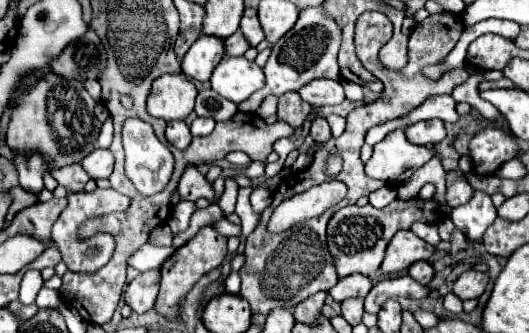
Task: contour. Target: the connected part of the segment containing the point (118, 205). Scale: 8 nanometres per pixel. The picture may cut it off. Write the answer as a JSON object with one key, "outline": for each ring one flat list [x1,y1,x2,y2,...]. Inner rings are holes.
{"outline":[[95,189,91,193,69,193,69,205,63,209,63,213,59,215,57,223,53,225,53,245,61,251,63,257,67,257,67,267,71,271,97,271,101,269,109,257,113,255,113,249,115,249,115,241,105,235,105,233,99,233,87,241,79,241,77,239,77,227,87,221,87,219,93,219,93,217,99,217,99,215,105,215,105,213,113,213,113,211,125,211,129,205,131,205,131,199,113,191,113,189],[96,247,98,249,97,255,89,255,87,251]]}

